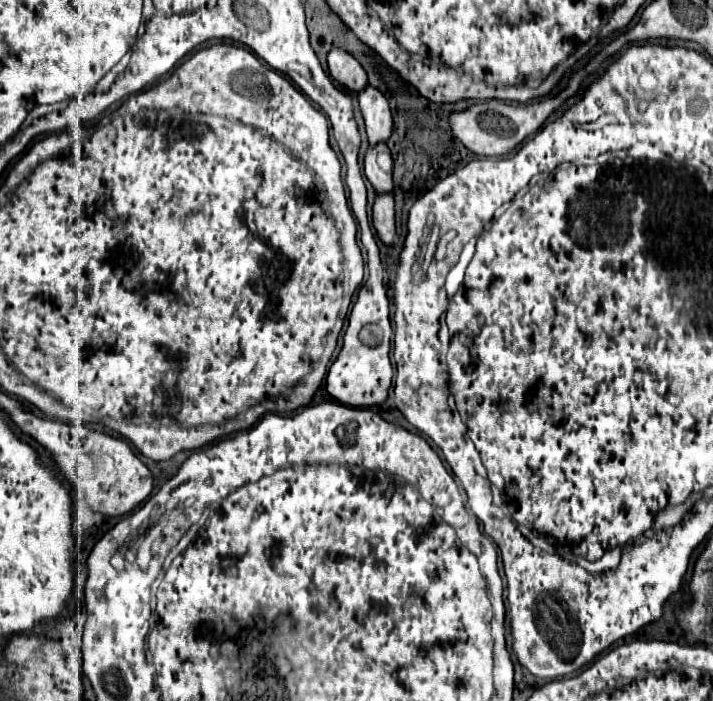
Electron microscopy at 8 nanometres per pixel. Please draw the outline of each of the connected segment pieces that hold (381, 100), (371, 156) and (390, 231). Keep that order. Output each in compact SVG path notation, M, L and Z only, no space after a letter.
M367 86L359 94L359 106L365 118L369 144L375 146L377 142L387 142L393 132L393 118L391 118L391 108L387 98L373 86Z
M377 144L365 154L365 176L377 194L393 192L393 166L383 164L381 154L389 154L389 148L385 144Z
M383 194L375 198L373 204L373 226L377 236L385 246L395 242L395 214L393 214L393 194Z

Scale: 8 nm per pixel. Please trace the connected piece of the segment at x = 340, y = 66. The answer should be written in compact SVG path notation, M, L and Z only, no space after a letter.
M333 48L329 52L327 64L329 64L329 74L339 84L343 84L345 88L349 88L349 90L353 90L357 94L369 84L363 66L349 52L345 52L341 48Z

